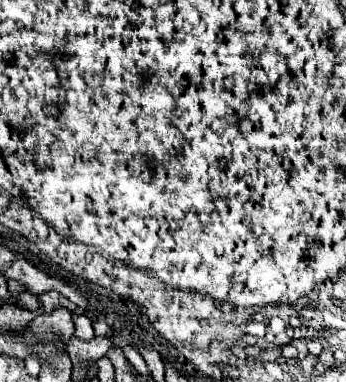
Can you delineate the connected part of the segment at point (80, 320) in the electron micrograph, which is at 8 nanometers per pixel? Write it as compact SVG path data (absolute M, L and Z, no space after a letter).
M72 313L72 321L74 321L74 327L76 327L76 337L78 337L78 339L86 341L86 339L92 337L92 333L88 333L88 331L92 331L92 321L90 321L86 315L76 315L76 313Z

